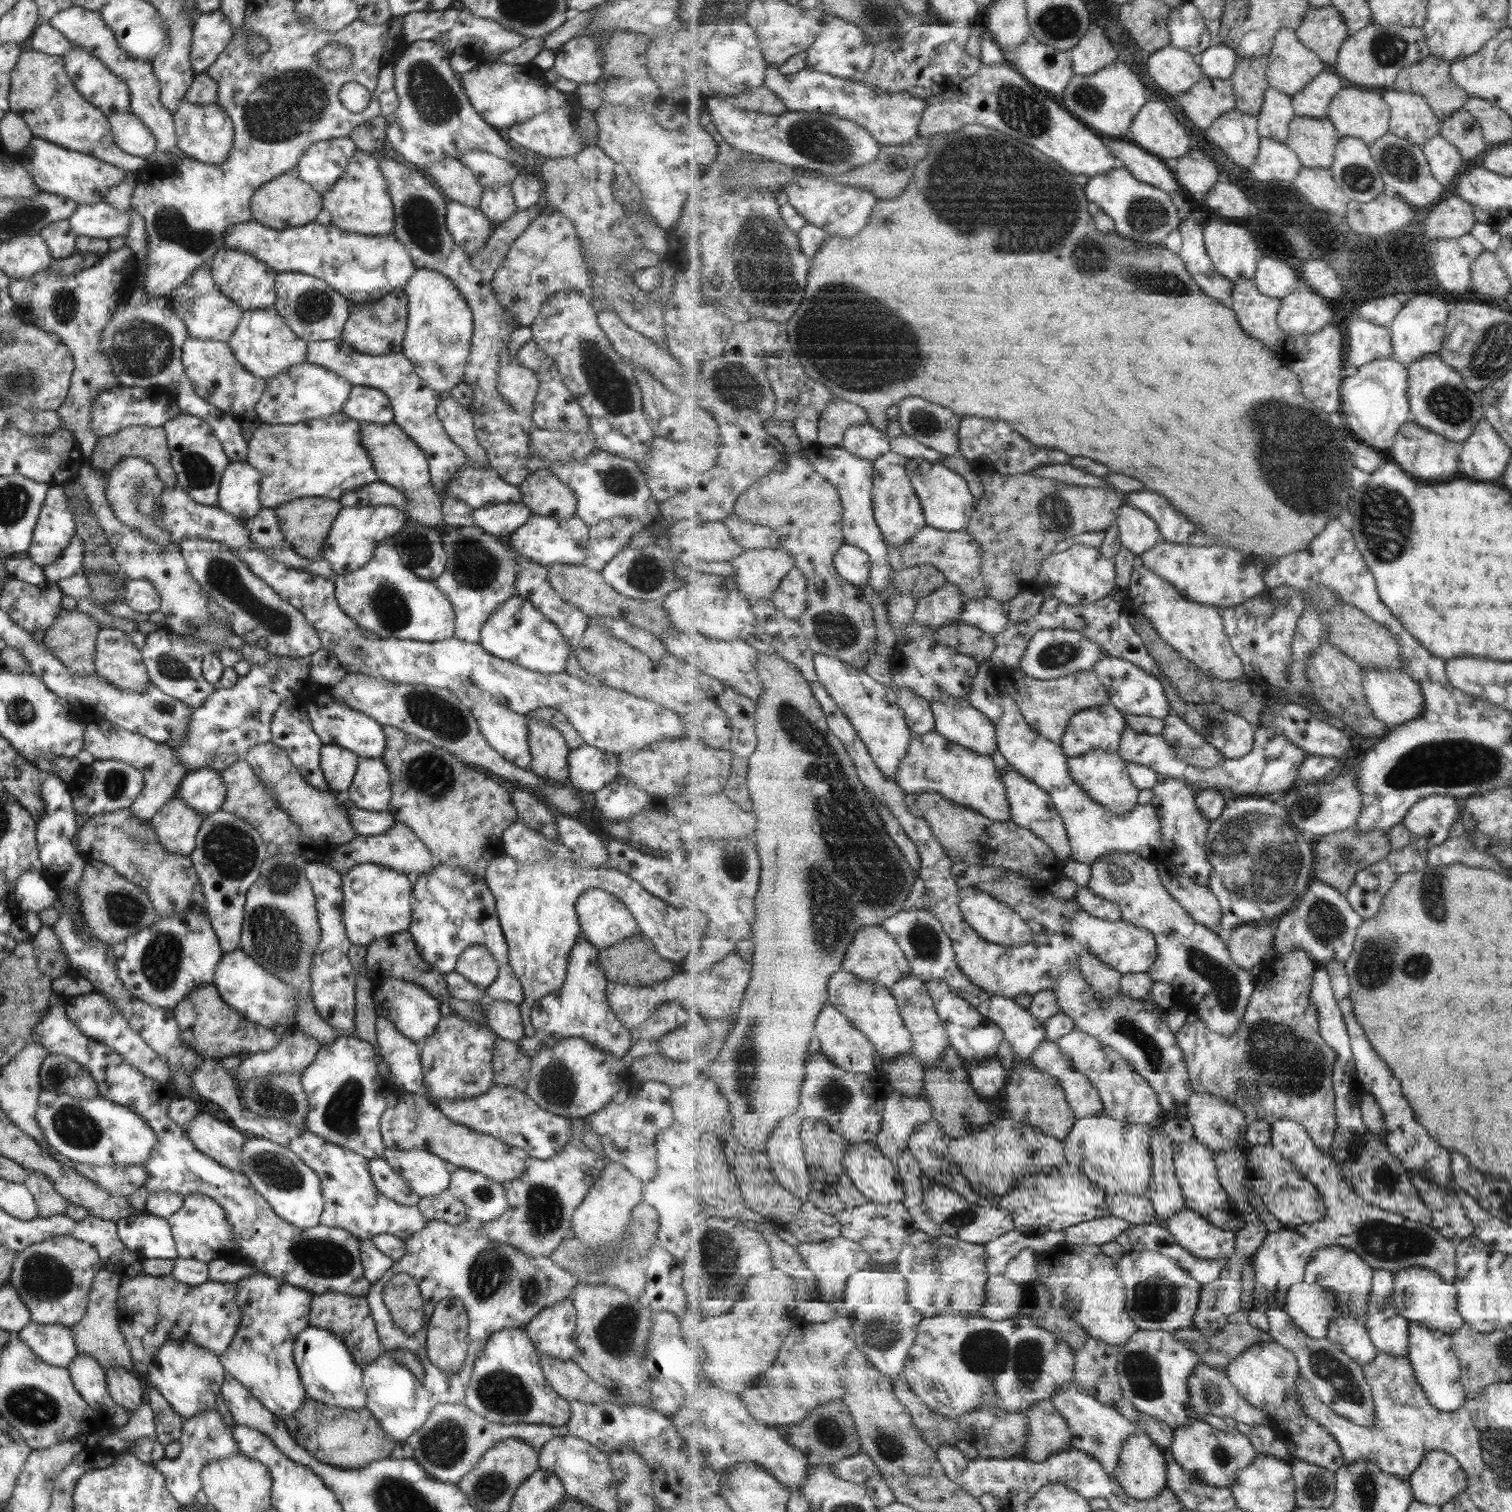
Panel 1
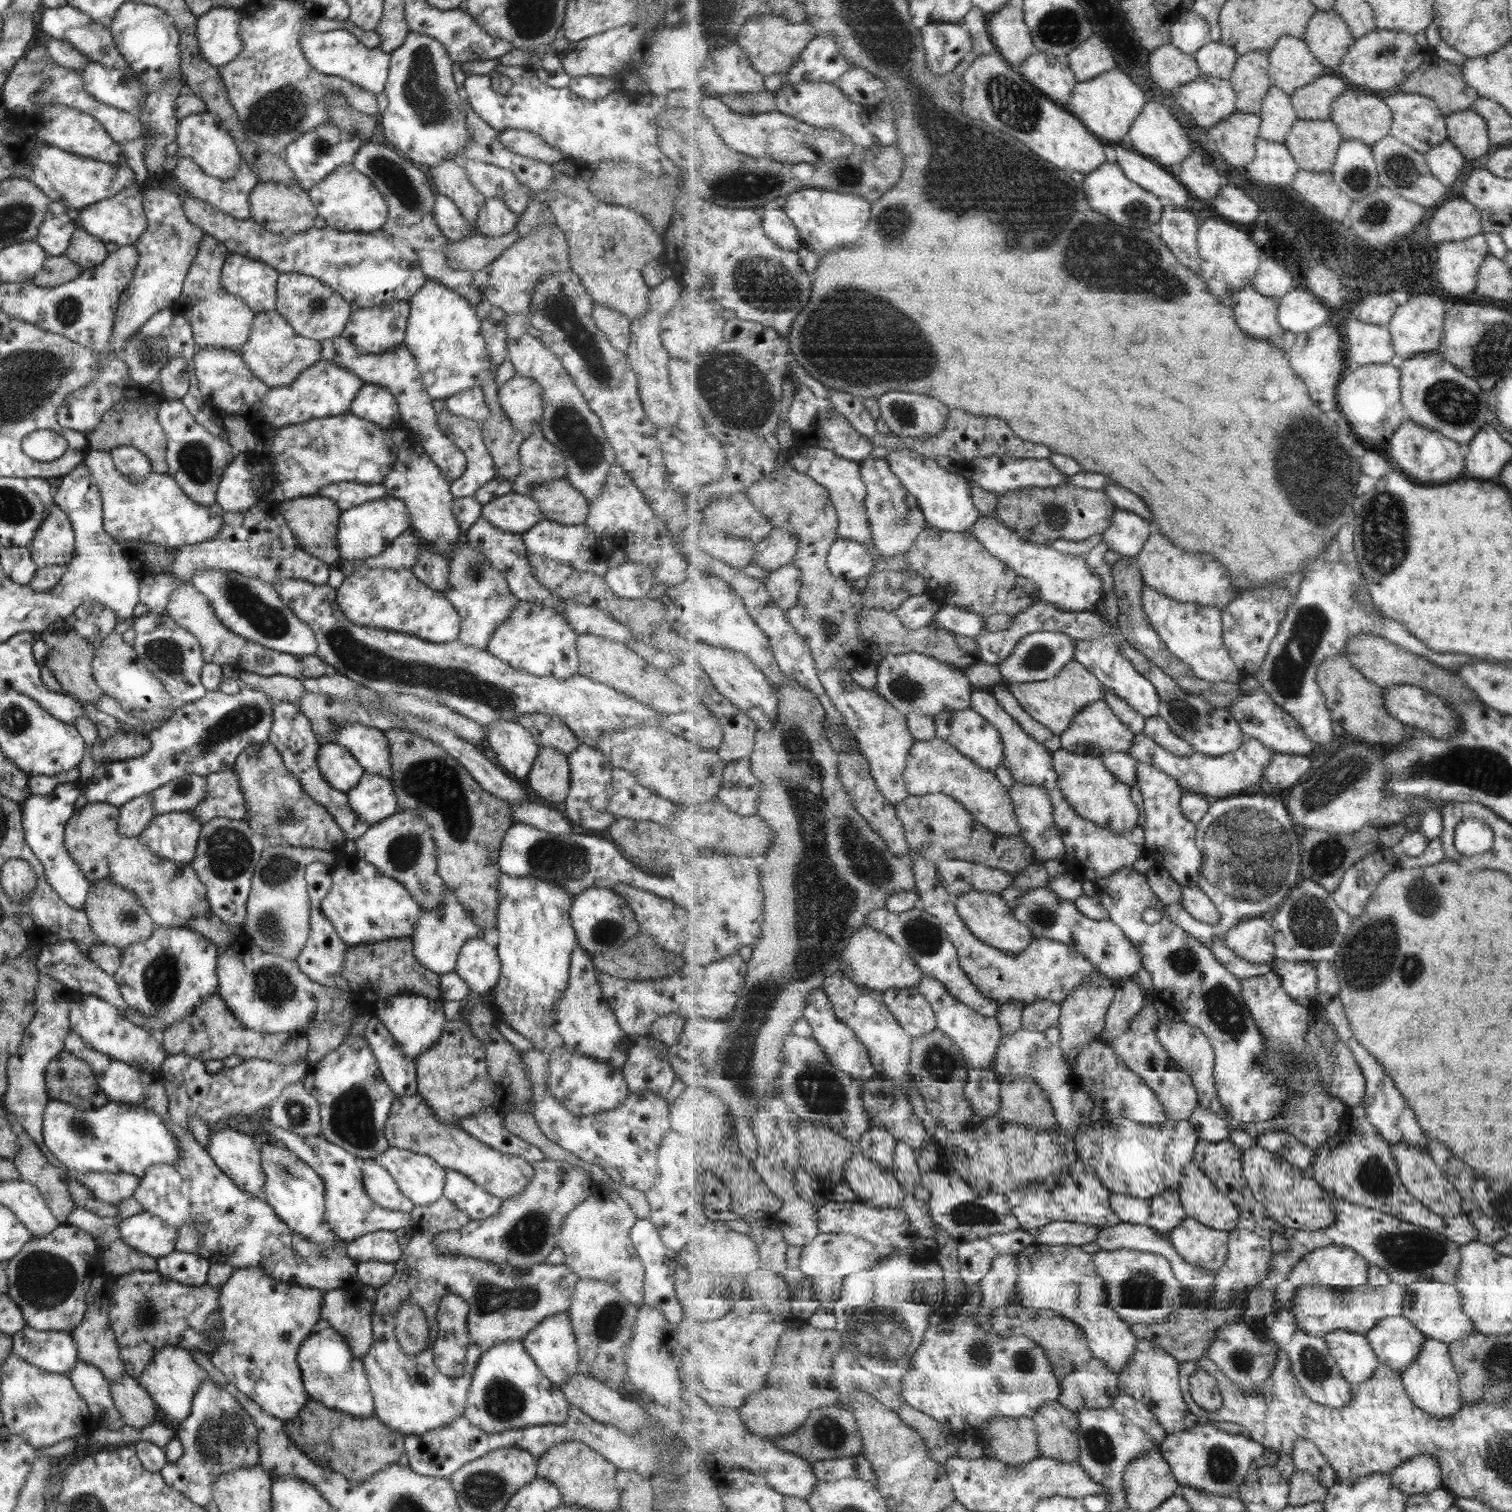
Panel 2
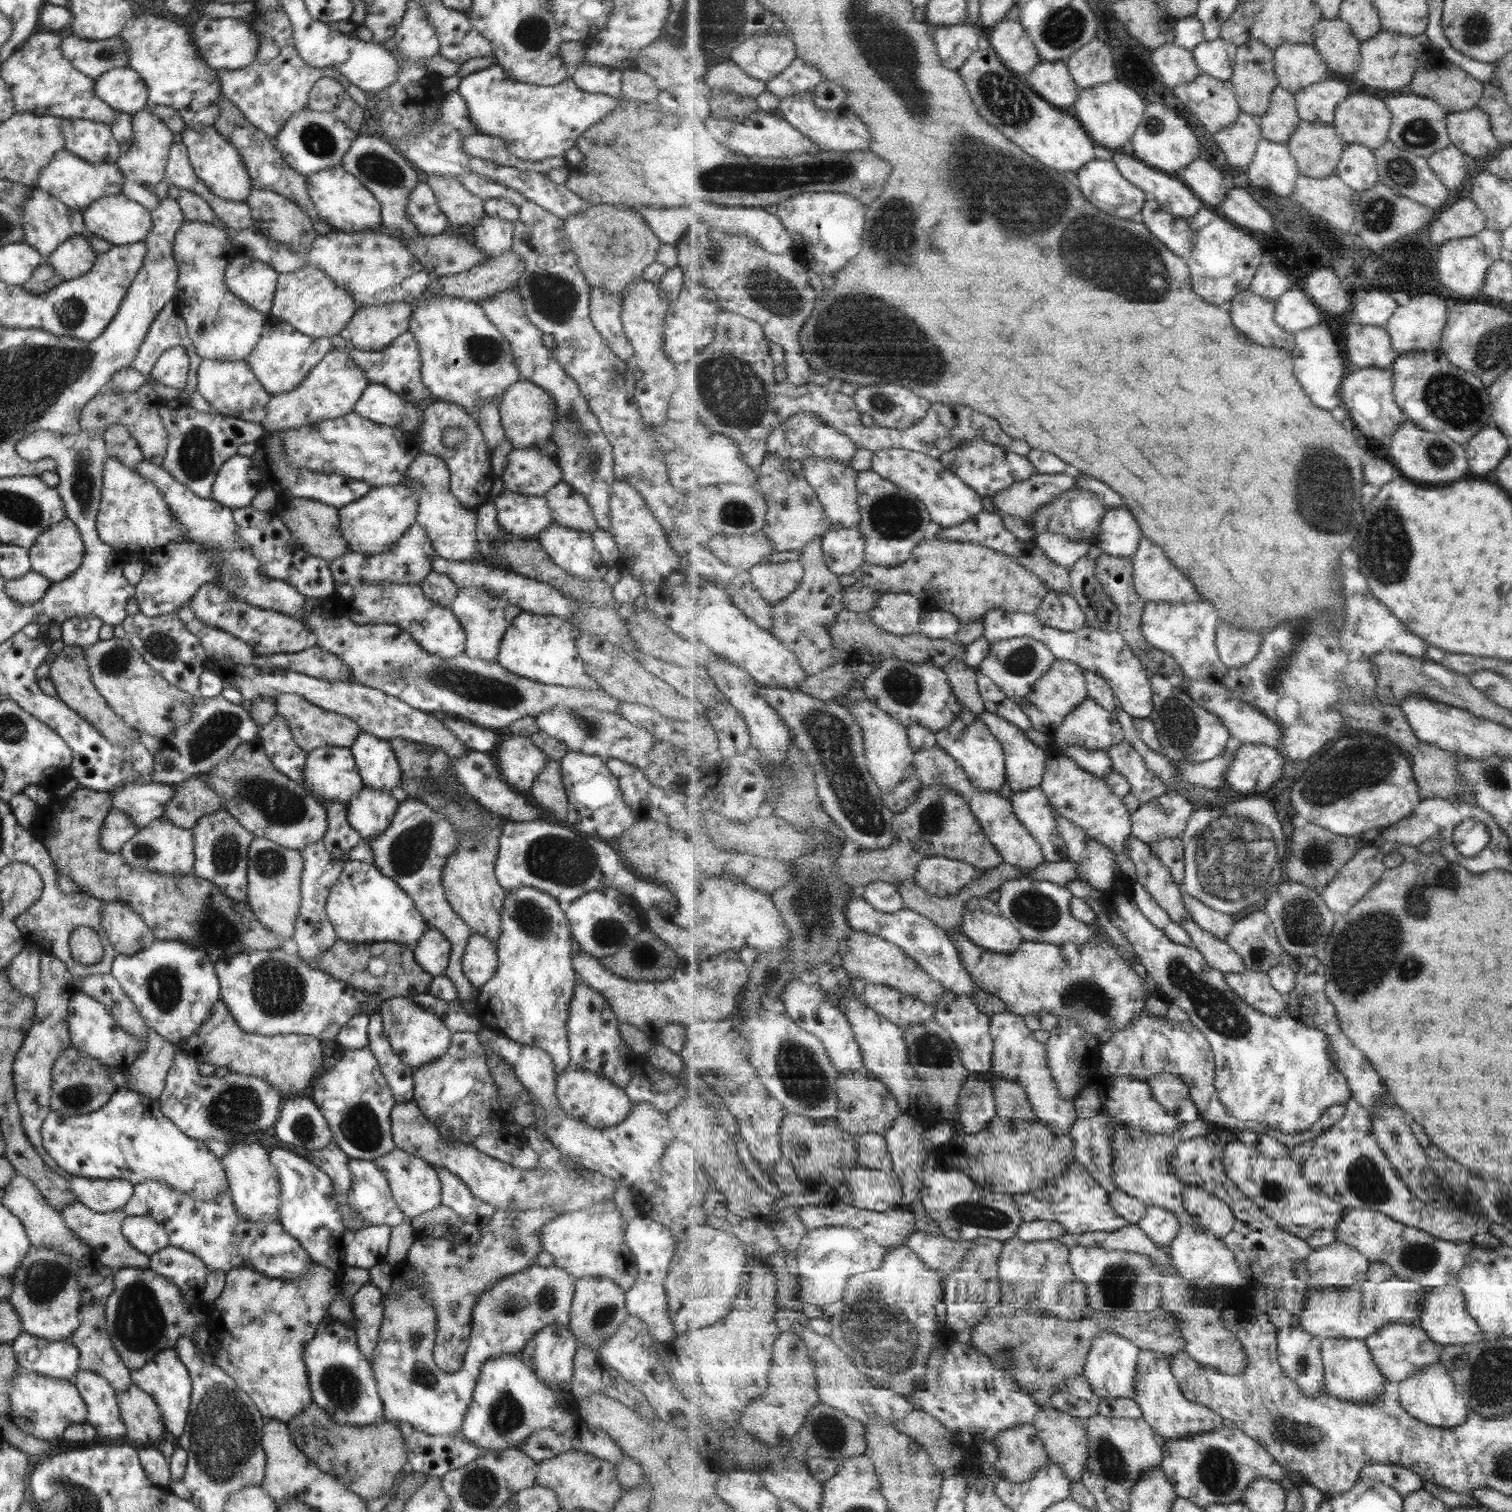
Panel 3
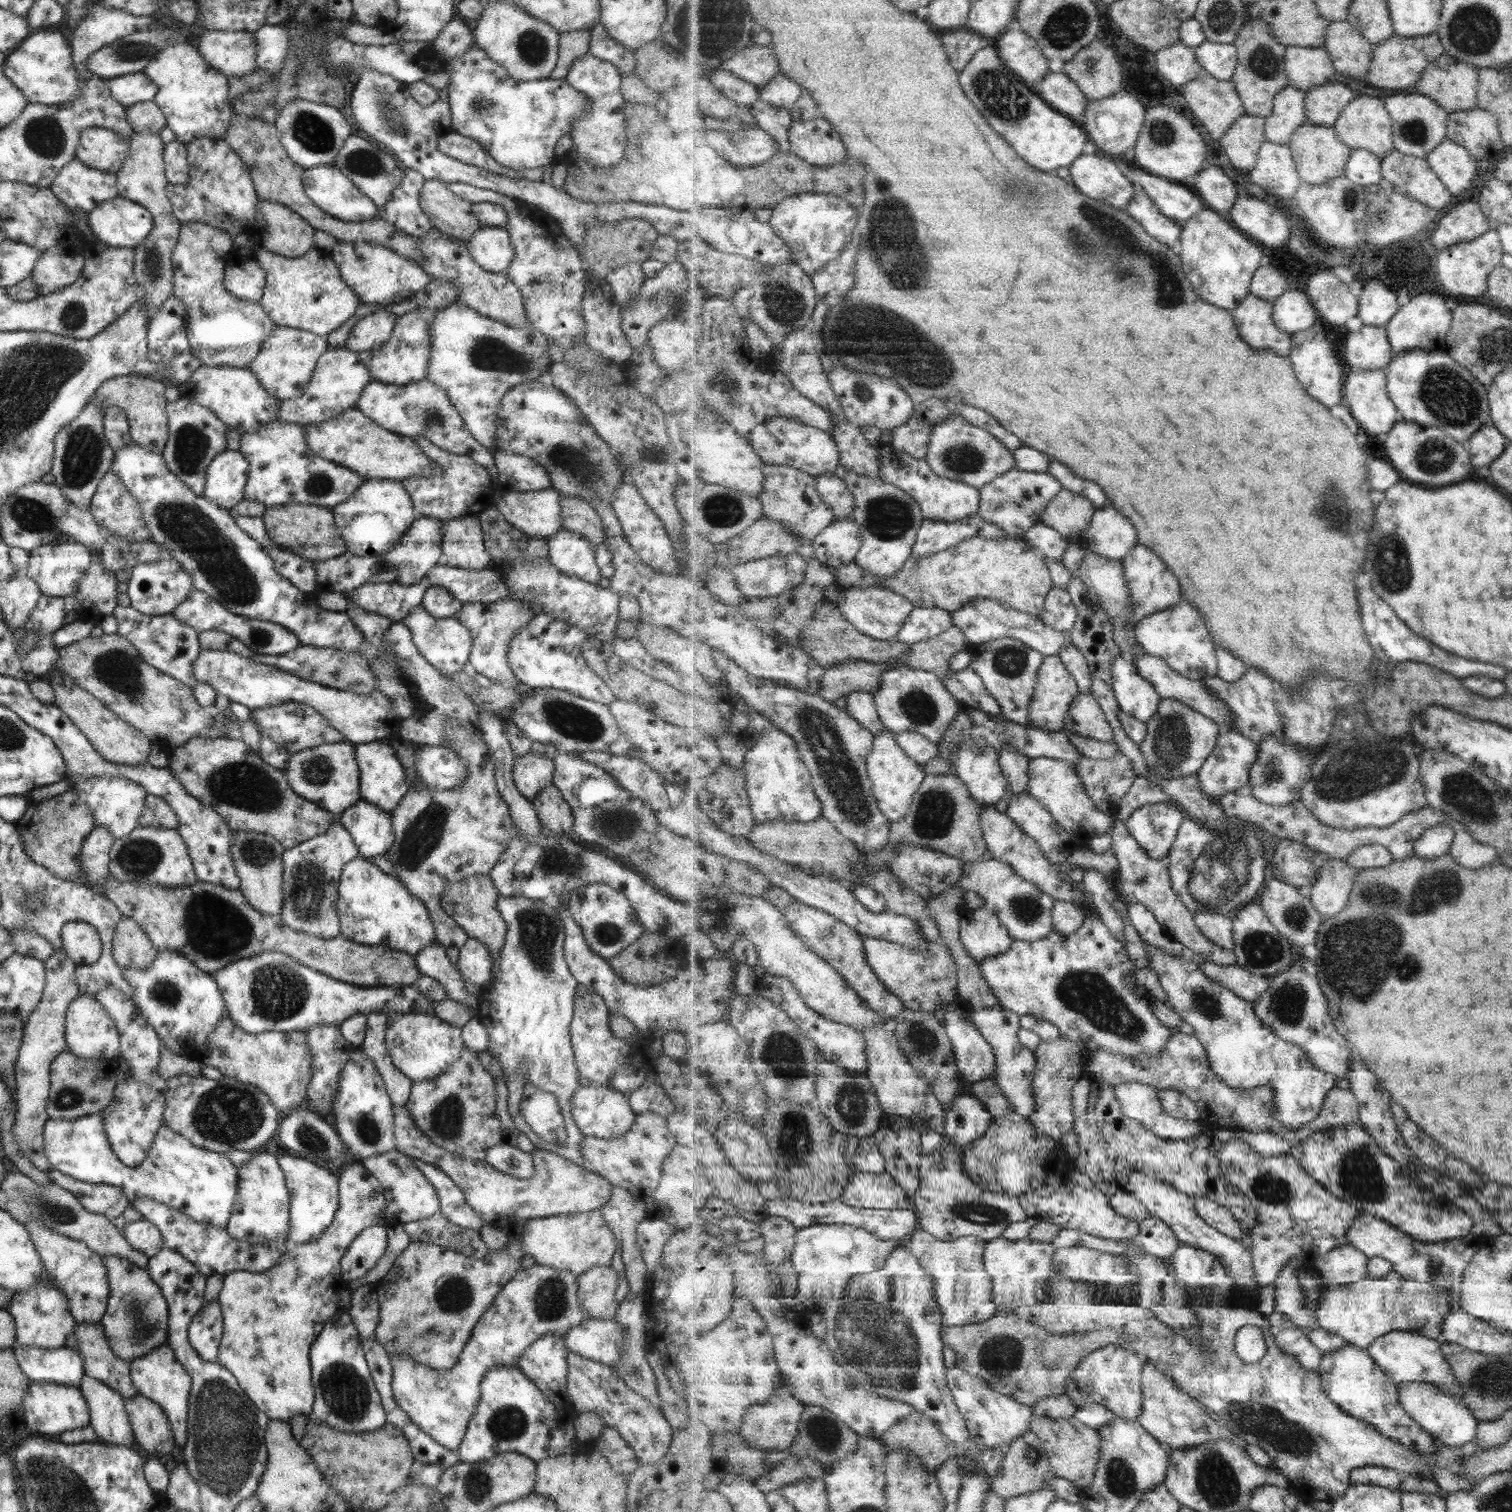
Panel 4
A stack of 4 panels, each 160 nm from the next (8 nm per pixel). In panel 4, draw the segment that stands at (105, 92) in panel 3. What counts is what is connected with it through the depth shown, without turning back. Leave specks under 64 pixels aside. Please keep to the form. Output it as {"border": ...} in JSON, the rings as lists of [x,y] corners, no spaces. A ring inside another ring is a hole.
{"border":[[[142,72],[106,79],[106,83],[111,96],[124,107],[152,101],[157,89]]]}

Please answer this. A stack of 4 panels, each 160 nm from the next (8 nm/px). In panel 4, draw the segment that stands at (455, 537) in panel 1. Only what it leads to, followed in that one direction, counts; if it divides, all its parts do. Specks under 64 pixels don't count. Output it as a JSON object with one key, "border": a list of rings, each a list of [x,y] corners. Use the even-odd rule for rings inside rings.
{"border":[[[499,599],[492,603],[462,603],[456,612],[455,618],[470,632],[471,650],[468,656],[467,667],[481,676],[485,676],[497,684],[503,684],[509,688],[522,688],[515,675],[510,671],[507,651],[513,636],[528,623],[535,612],[519,600]]]}

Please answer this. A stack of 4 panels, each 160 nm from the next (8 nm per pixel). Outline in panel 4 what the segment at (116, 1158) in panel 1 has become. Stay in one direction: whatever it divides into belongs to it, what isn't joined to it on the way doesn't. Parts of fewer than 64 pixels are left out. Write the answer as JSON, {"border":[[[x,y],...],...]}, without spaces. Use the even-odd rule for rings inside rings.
{"border":[[[102,1112],[92,1115],[80,1116],[73,1120],[47,1119],[43,1127],[43,1148],[49,1164],[55,1170],[71,1177],[73,1180],[83,1181],[87,1184],[105,1184],[120,1189],[126,1196],[129,1204],[136,1198],[150,1198],[161,1202],[186,1214],[195,1222],[210,1224],[211,1227],[226,1229],[229,1215],[232,1211],[234,1198],[237,1192],[237,1167],[229,1159],[218,1152],[209,1152],[207,1149],[195,1148],[187,1139],[171,1132],[162,1122],[157,1129],[151,1148],[141,1164],[127,1167],[121,1164],[109,1148],[102,1125]]]}

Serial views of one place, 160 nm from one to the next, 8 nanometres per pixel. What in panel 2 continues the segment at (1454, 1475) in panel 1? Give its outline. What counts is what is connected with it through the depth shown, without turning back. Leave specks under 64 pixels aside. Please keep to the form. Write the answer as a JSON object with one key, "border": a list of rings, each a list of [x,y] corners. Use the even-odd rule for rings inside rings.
{"border":[[[1432,1454],[1415,1456],[1394,1468],[1389,1475],[1407,1496],[1444,1488],[1440,1462]]]}

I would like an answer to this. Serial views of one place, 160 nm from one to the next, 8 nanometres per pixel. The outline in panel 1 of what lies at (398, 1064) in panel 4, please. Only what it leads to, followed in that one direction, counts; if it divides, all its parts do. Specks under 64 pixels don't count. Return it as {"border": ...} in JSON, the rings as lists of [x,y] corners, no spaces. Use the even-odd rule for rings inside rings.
{"border":[[[395,978],[381,980],[380,986],[373,994],[373,999],[376,1004],[376,1016],[392,1022],[397,1032],[416,1044],[431,1036],[441,1017],[438,1000],[419,985],[405,980]]]}

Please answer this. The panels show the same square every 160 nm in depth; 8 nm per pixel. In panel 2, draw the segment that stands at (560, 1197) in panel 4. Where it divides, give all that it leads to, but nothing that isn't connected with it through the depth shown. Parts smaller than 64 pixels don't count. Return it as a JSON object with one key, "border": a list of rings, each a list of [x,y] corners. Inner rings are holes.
{"border":[[[417,1094],[393,1099],[383,1134],[390,1147],[407,1149],[428,1156],[441,1168],[466,1176],[471,1182],[483,1188],[487,1194],[501,1201],[523,1192],[525,1185],[534,1175],[532,1166],[522,1158],[497,1152],[469,1136],[459,1126],[439,1122],[427,1103]]]}

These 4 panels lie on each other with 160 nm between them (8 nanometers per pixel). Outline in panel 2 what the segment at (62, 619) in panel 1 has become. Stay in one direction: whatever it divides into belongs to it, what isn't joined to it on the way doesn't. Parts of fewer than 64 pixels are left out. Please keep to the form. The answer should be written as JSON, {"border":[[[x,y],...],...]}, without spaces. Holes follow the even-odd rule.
{"border":[[[68,619],[58,621],[53,626],[47,627],[38,634],[38,637],[48,646],[44,666],[51,671],[61,688],[68,692],[71,698],[79,700],[80,704],[86,707],[93,706],[94,702],[102,695],[101,690],[92,679],[90,667],[90,662],[94,655],[92,651],[95,644],[93,638],[84,638],[79,635]]]}

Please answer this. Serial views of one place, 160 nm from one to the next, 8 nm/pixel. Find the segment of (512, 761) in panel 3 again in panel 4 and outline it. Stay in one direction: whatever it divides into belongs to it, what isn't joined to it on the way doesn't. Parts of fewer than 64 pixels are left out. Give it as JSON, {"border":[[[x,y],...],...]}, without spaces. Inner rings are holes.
{"border":[[[523,754],[513,760],[511,776],[516,790],[531,802],[545,786],[552,784],[553,762],[537,754]]]}

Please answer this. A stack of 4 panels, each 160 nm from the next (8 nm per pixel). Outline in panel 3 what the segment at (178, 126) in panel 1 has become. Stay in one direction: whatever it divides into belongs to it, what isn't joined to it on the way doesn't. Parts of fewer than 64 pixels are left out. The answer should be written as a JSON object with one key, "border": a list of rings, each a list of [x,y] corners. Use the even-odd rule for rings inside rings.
{"border":[[[190,124],[180,132],[180,143],[186,148],[189,164],[195,176],[212,192],[217,198],[244,202],[250,191],[250,178],[246,166],[239,153],[231,146],[231,143],[220,135],[212,126],[201,126]]]}

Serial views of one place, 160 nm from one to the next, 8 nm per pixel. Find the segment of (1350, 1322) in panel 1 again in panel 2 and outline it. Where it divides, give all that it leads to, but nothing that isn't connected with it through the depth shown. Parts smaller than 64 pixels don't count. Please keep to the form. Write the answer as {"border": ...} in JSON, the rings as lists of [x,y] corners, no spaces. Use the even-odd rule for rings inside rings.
{"border":[[[1348,1330],[1333,1331],[1326,1336],[1330,1351],[1336,1358],[1343,1377],[1356,1388],[1359,1383],[1372,1379],[1378,1371],[1378,1353],[1373,1352],[1363,1333]]]}

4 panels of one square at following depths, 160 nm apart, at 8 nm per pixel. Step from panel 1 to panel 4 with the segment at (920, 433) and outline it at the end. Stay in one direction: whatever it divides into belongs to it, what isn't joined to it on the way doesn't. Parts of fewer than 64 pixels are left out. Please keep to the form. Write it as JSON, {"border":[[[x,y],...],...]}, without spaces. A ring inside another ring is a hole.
{"border":[[[843,365],[833,366],[828,374],[831,386],[841,401],[847,420],[856,427],[873,426],[879,429],[902,427],[918,412],[912,396],[896,380],[873,373],[851,370]]]}

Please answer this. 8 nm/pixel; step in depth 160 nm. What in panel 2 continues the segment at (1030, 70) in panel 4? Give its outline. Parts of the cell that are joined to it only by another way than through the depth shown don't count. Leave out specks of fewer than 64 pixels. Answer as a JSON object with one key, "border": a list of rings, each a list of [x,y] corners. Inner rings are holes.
{"border":[[[1005,5],[989,17],[988,29],[1005,60],[1018,68],[1037,51],[1023,7]]]}

